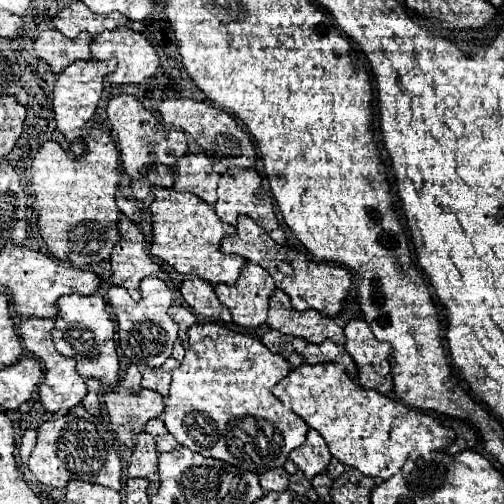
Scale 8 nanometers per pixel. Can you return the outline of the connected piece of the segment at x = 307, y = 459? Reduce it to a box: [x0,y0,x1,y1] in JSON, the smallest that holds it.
[289,430,331,480]

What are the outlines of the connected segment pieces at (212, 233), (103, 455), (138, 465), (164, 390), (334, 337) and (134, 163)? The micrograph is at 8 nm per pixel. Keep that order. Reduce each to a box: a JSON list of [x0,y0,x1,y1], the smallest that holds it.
[[149,188,245,286],[29,404,123,490],[129,432,159,482],[141,367,171,396],[267,288,345,346],[107,94,187,180]]

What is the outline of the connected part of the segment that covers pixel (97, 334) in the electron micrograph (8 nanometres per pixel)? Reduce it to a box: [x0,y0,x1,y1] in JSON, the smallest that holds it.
[51,294,119,386]

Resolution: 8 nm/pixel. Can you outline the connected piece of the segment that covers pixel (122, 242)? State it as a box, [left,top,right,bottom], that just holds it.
[111,216,159,300]

